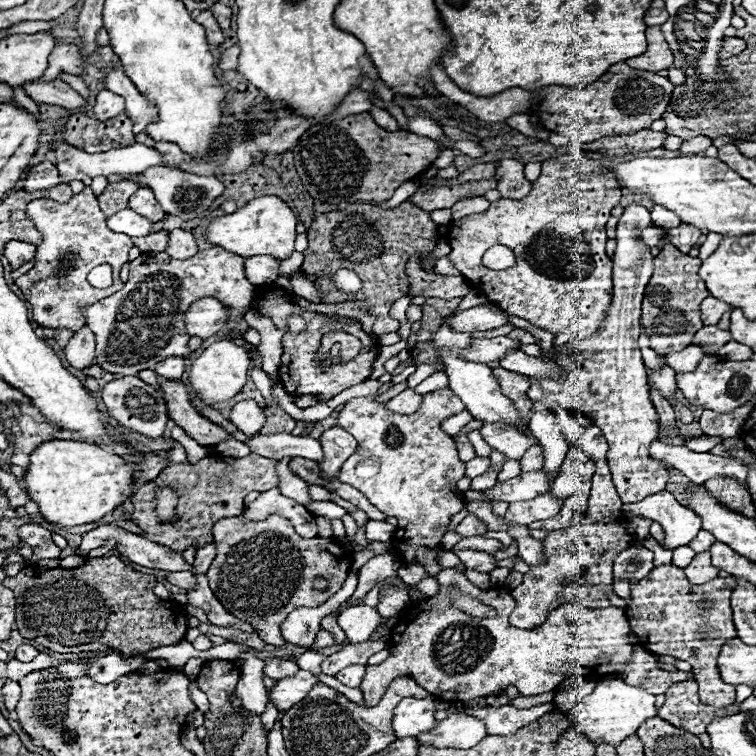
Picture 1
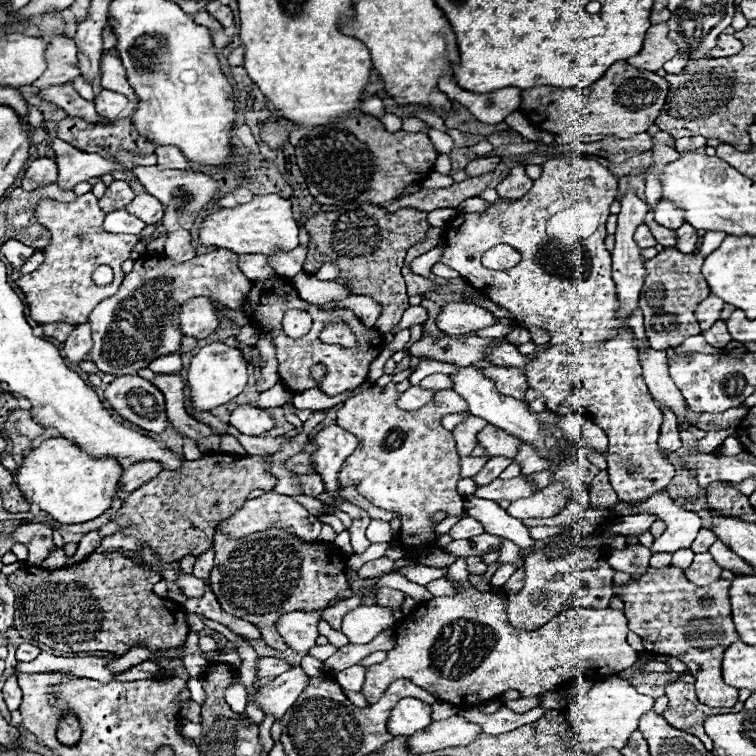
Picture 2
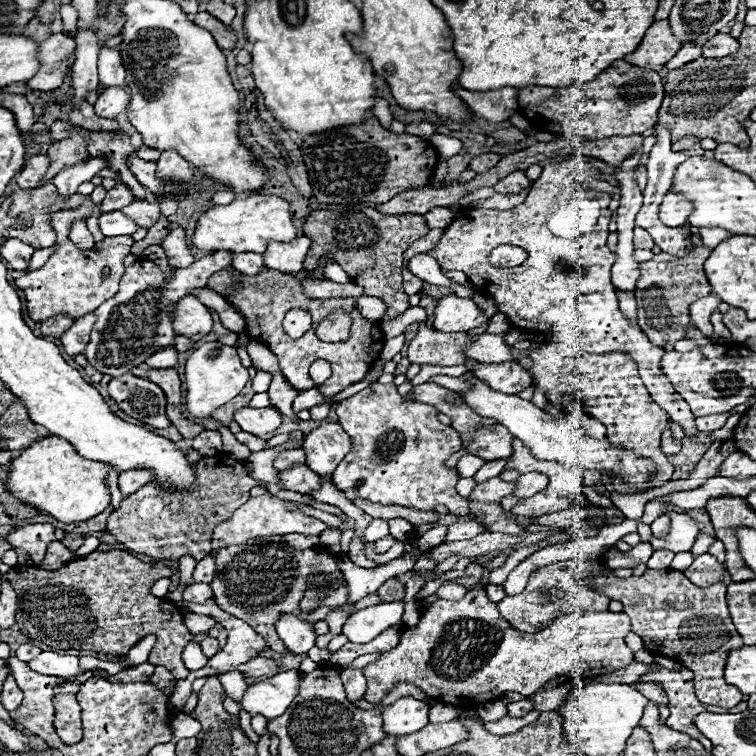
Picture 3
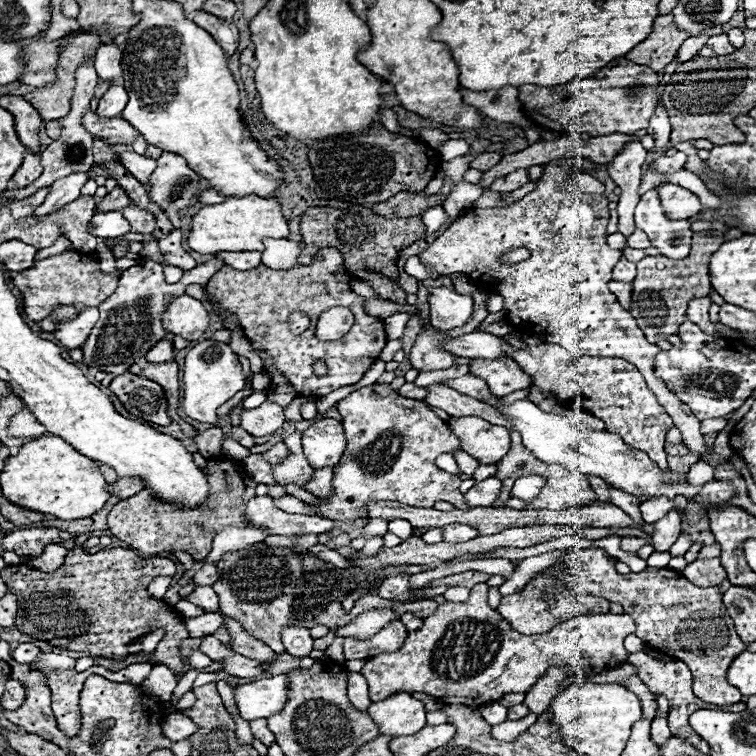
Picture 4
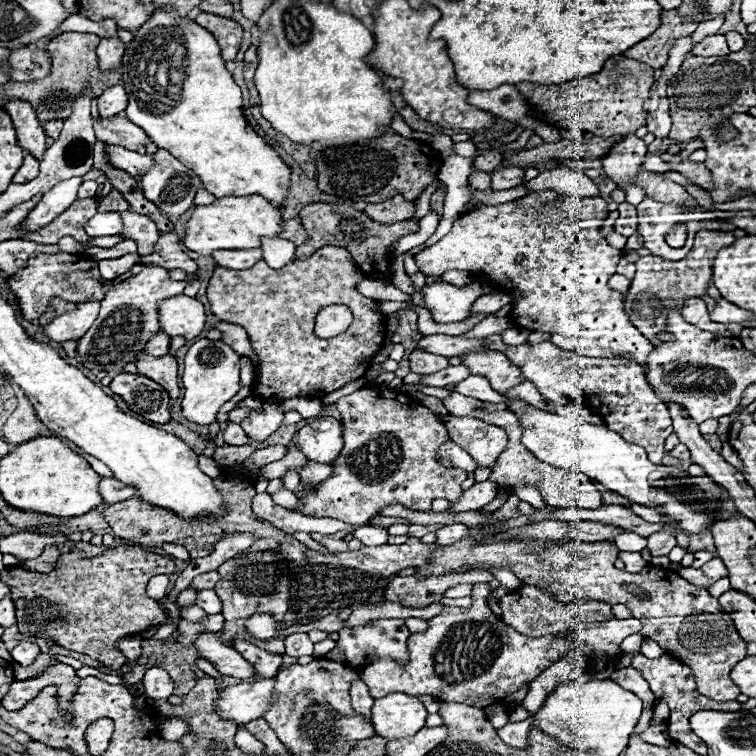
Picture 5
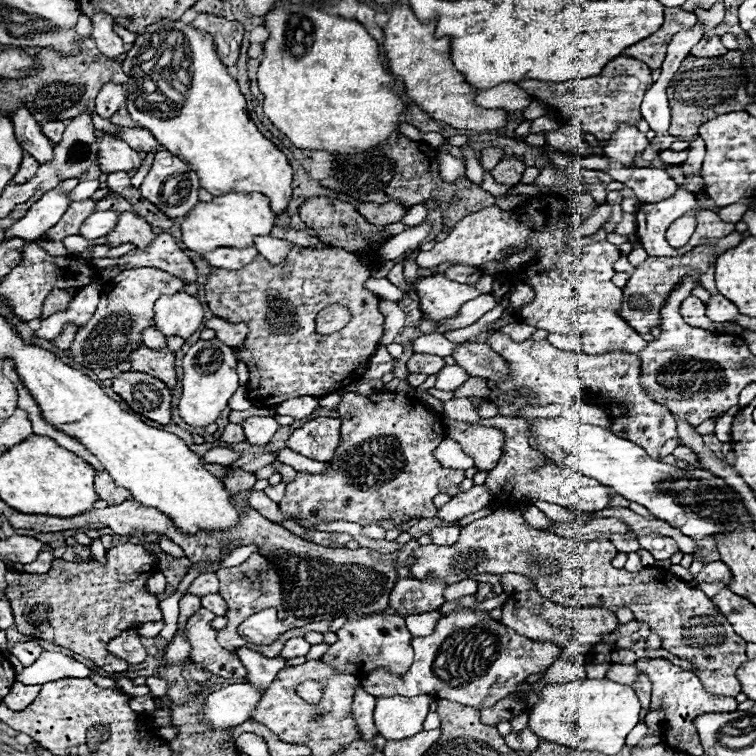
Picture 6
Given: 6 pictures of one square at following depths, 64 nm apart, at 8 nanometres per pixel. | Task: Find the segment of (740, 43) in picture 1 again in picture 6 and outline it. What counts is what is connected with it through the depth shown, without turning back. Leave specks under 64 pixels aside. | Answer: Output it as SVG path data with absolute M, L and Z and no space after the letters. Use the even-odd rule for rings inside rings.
M712 36L712 38L702 38L692 50L690 54L698 56L698 58L716 58L718 54L726 54L728 48L722 46L720 38L718 36Z

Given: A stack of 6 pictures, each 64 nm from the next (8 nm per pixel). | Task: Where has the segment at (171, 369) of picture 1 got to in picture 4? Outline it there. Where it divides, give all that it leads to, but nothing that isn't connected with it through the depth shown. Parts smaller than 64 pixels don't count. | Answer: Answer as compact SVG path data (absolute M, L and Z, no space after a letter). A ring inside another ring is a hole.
M162 340L162 342L156 342L148 354L146 354L146 360L148 362L168 362L174 358L174 348L172 348L172 342L170 340Z

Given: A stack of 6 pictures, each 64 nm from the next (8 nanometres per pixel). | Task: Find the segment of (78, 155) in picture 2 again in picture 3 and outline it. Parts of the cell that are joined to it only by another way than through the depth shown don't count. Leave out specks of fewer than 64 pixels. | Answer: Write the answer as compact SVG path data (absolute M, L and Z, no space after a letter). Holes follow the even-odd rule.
M88 158L86 162L80 162L80 164L76 164L76 166L70 166L70 168L62 170L62 172L52 180L52 184L56 186L58 196L70 198L70 196L78 194L78 186L80 186L82 182L90 180L92 176L96 176L102 168L104 168L102 158Z

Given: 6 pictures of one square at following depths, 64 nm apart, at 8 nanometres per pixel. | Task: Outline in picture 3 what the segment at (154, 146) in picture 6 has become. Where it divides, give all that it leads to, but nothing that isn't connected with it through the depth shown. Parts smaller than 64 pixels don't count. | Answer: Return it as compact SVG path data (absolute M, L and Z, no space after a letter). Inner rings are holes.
M82 102L78 110L70 110L70 120L72 124L86 128L86 130L122 130L126 134L132 134L134 128L128 122L118 122L116 118L98 118L94 114L94 106L88 102Z

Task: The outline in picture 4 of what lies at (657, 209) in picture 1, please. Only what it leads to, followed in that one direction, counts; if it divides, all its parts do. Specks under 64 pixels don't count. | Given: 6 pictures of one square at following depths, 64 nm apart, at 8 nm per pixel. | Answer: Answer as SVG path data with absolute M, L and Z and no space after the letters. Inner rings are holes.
M662 184L660 188L656 188L660 194L660 202L666 208L666 214L670 218L692 218L694 214L698 214L698 210L704 210L704 206L700 204L698 196L694 196L690 190L676 186L676 184Z

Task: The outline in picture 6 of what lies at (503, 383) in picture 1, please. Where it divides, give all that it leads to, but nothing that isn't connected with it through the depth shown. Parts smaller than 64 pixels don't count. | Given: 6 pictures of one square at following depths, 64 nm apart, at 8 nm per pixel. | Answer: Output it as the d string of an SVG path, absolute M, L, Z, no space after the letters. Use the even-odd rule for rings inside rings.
M464 342L454 350L452 358L462 366L470 376L480 376L492 382L500 382L508 374L504 358L500 358L486 342Z

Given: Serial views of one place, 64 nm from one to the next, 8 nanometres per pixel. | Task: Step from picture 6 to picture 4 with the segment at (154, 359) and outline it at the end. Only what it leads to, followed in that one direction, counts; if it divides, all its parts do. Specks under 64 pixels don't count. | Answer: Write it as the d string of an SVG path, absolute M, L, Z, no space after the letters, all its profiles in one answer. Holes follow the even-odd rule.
M174 360L170 362L146 362L144 364L144 370L142 370L142 376L144 378L150 378L154 382L158 382L164 390L166 390L166 396L168 396L168 414L172 416L174 422L178 422L182 426L182 432L186 436L194 436L196 430L186 424L184 420L180 420L180 416L176 414L176 406L178 406L178 398L180 398L180 384L178 384L178 364Z

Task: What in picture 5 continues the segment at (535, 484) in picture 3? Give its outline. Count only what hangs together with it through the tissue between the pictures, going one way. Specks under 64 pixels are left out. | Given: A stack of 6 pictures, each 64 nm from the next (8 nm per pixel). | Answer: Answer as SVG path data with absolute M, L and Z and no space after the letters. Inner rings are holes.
M526 486L526 488L518 488L518 490L514 490L514 494L520 498L520 500L524 500L524 502L528 502L528 504L532 504L534 508L544 508L544 510L548 510L548 508L552 508L552 506L546 506L544 502L542 502L542 496L540 496L539 490L536 488L532 488L532 486Z

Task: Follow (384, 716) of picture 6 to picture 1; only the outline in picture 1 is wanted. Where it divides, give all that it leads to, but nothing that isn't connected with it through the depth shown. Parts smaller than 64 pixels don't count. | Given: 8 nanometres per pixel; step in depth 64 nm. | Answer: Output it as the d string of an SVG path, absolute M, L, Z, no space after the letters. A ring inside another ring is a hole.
M438 696L432 698L402 698L400 704L394 708L392 728L398 738L404 736L418 736L420 732L428 732L434 728L434 710L442 704Z

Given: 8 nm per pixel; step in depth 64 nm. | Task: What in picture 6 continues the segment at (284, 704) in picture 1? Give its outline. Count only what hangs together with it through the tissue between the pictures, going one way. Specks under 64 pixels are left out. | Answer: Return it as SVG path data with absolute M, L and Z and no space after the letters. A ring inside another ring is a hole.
M228 684L206 696L198 718L210 724L212 730L234 728L250 720L250 712L258 704L258 700L260 694L252 684Z

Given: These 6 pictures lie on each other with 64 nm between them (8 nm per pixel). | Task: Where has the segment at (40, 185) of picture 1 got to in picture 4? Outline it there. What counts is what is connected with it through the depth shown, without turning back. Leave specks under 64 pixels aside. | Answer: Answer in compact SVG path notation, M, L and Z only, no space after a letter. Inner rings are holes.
M28 152L22 166L16 170L16 174L12 176L12 180L16 182L16 186L28 186L30 182L34 182L38 178L38 174L42 174L42 164L40 164L40 156Z

